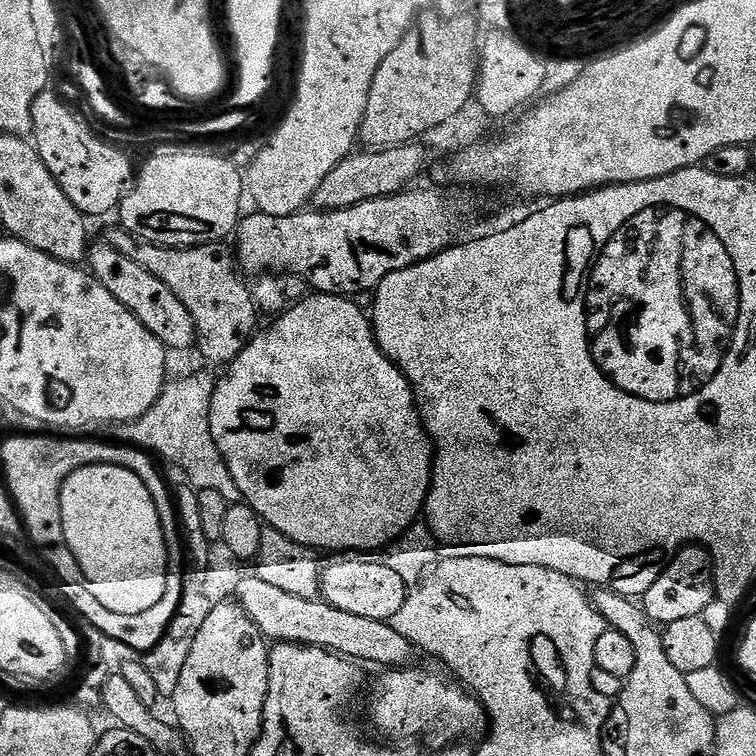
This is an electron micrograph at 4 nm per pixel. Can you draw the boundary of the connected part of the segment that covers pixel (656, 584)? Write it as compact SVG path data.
M688 546L679 554L673 555L661 567L660 574L650 586L650 590L644 592L642 597L644 613L657 625L667 626L678 622L678 618L700 616L707 608L709 611L714 600L713 567L707 551L700 546Z

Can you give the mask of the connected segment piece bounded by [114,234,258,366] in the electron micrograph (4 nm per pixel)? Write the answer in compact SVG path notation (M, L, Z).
M120 234L114 240L114 247L162 281L176 295L178 302L186 306L198 333L201 358L221 366L231 364L257 331L258 315L249 285L240 281L242 276L233 253L220 248L224 246L219 243L202 244L199 248L161 248L151 242L136 244L136 240L135 235Z

